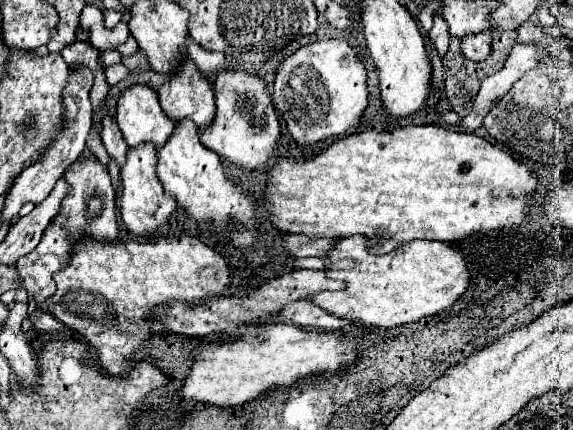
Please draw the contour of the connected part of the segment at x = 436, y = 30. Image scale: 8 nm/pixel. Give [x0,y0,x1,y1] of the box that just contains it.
[428,18,450,56]

